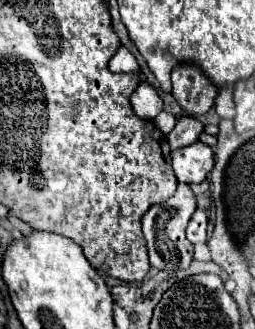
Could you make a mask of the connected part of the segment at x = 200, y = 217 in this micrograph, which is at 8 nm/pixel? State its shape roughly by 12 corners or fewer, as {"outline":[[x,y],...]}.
{"outline":[[197,210],[187,226],[187,238],[207,242],[207,216]]}

